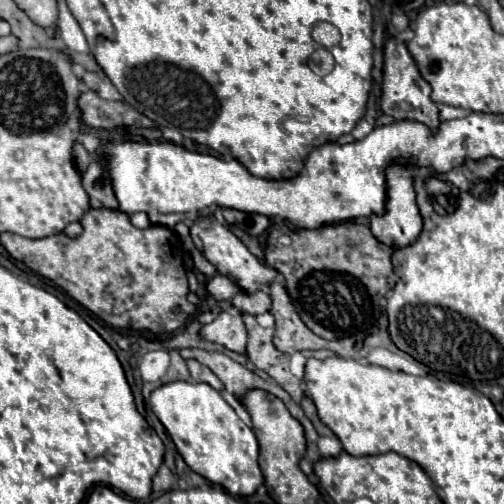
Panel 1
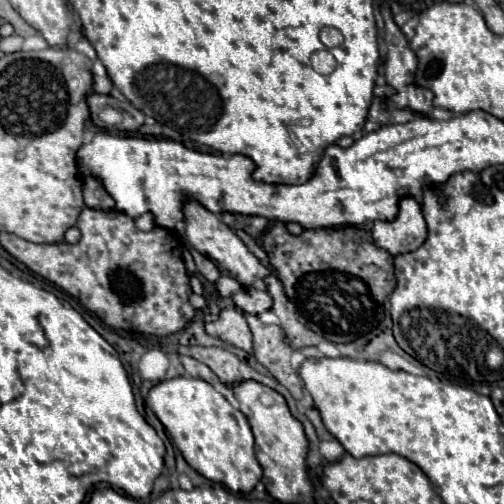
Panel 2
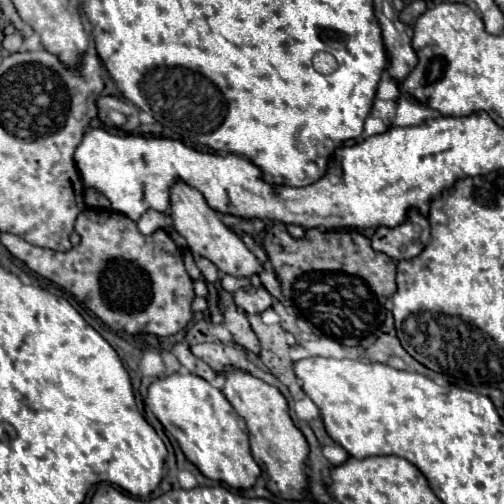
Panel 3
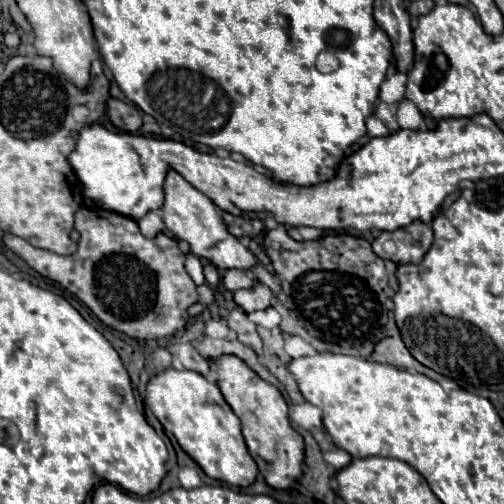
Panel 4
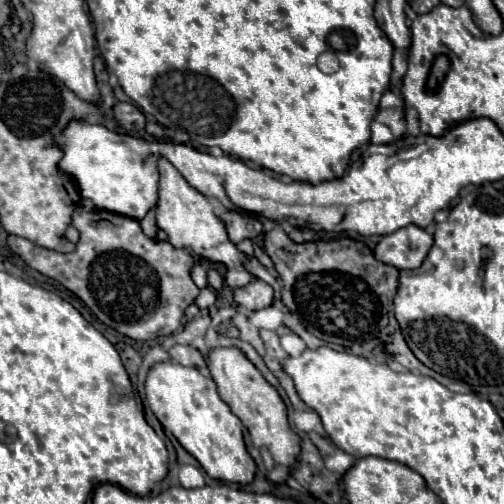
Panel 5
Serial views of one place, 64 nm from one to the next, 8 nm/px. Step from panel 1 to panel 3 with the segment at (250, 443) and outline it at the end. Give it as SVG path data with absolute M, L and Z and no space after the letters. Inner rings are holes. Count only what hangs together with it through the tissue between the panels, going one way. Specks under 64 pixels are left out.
M170 374L158 378L148 388L146 406L162 422L166 432L172 432L186 458L210 478L228 484L236 490L252 488L260 476L260 466L250 454L244 420L236 414L224 394L196 374Z

